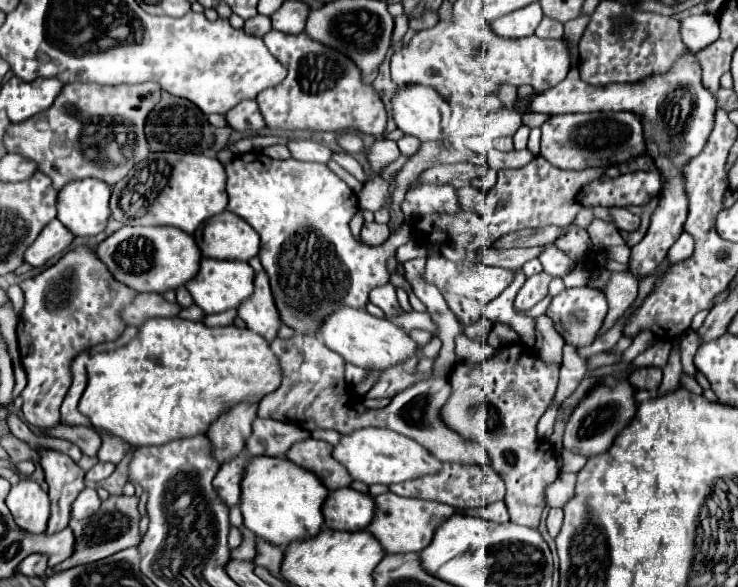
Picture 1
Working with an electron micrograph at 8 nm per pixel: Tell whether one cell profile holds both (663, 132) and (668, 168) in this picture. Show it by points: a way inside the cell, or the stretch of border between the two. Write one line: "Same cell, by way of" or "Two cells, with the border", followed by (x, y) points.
Same cell, by way of (661, 150)

